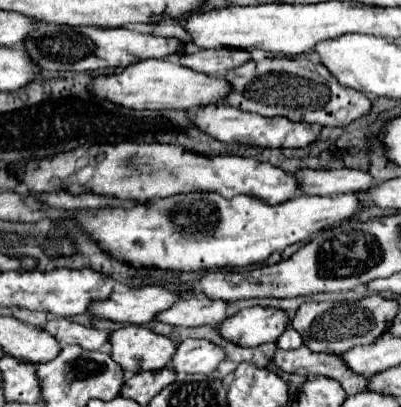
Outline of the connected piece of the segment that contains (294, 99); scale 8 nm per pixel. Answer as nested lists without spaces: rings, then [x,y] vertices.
[[[263,58],[249,60],[225,74],[231,84],[227,102],[245,112],[261,116],[283,116],[291,122],[307,122],[321,126],[347,126],[369,112],[371,100],[361,92],[341,86],[321,64],[307,58]]]

